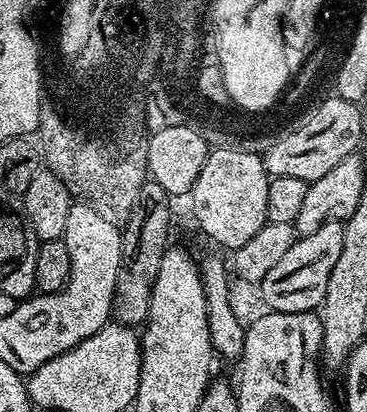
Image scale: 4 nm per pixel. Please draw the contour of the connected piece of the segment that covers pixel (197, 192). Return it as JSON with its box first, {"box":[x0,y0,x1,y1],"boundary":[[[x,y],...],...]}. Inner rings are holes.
{"box":[190,147,269,249],"boundary":[[[224,147],[209,150],[206,165],[202,165],[202,173],[198,173],[198,181],[194,181],[190,192],[192,215],[197,225],[220,247],[235,249],[246,245],[246,241],[268,222],[266,189],[269,178],[260,155]]]}

